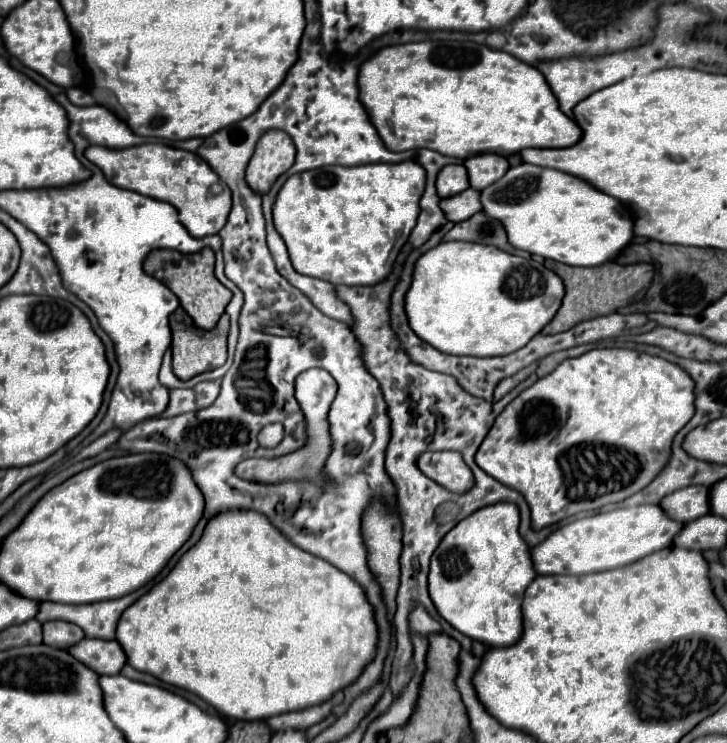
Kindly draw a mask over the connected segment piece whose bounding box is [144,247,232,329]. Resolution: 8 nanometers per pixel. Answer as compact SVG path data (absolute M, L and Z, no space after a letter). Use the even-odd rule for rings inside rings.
M210 247L192 255L182 255L174 249L154 249L144 259L144 271L166 283L168 289L180 299L184 311L202 329L212 329L232 299L232 293L214 277L214 251Z

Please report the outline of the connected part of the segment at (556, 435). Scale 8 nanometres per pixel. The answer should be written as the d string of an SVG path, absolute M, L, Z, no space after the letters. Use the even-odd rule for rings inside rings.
M592 349L576 359L564 359L550 375L538 379L532 387L524 389L510 405L506 405L506 409L496 417L490 433L482 441L482 445L476 453L476 463L482 471L486 471L494 479L506 483L506 487L514 487L516 491L520 491L526 497L530 511L532 511L532 529L538 531L546 525L572 517L574 513L594 511L604 505L624 501L626 497L630 497L630 495L638 493L642 487L646 487L650 483L650 479L654 479L668 463L672 439L690 421L692 415L694 415L694 381L688 377L688 373L682 367L678 367L666 359L638 353L632 349Z

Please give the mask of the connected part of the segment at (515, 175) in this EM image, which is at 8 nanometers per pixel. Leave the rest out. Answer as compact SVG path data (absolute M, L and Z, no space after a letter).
M520 163L498 183L480 191L482 211L506 227L510 245L574 267L596 267L614 259L634 237L630 211L590 183L546 167Z

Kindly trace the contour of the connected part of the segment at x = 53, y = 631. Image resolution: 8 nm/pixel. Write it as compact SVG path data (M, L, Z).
M50 621L42 625L44 631L44 643L50 647L58 647L58 649L68 649L70 645L78 643L84 637L84 631L74 625L74 623L66 623L66 621Z

